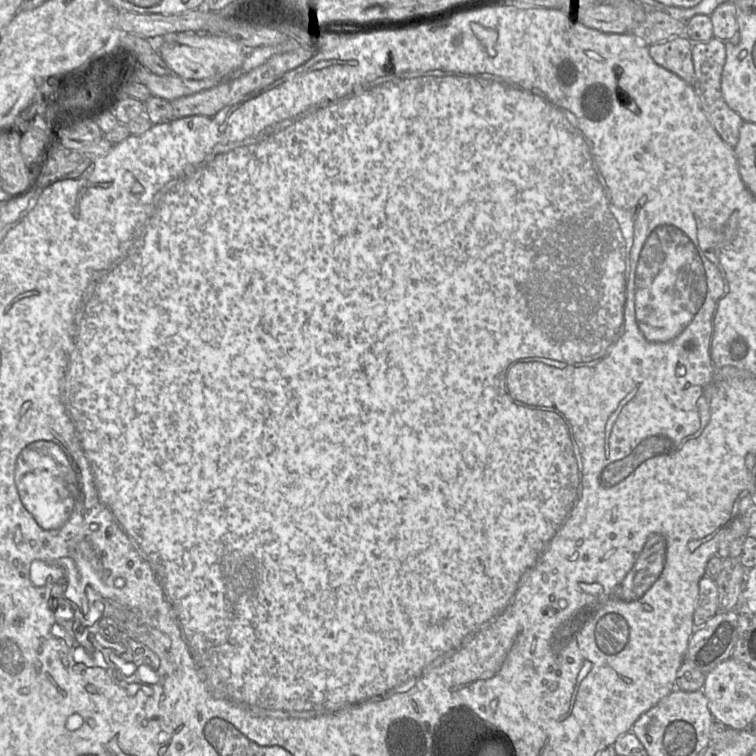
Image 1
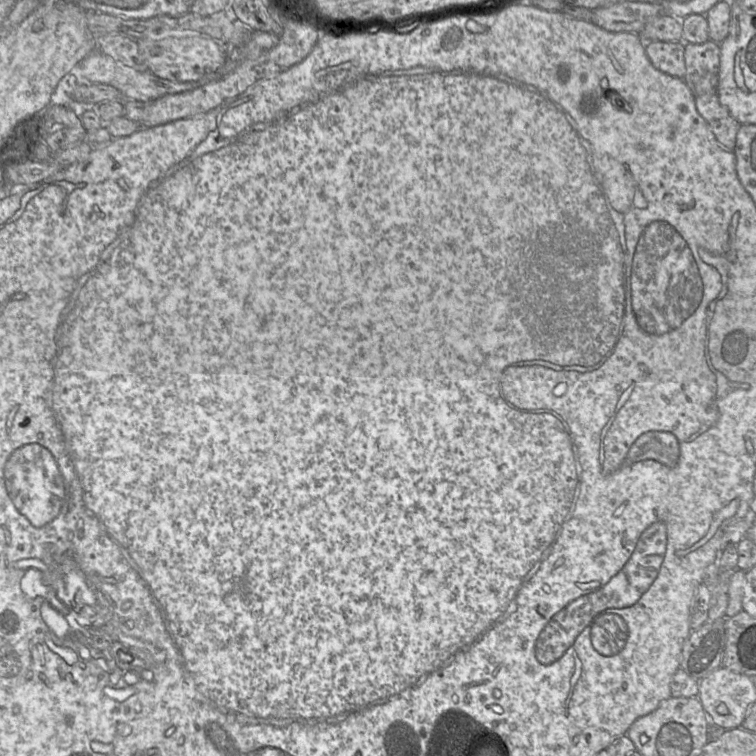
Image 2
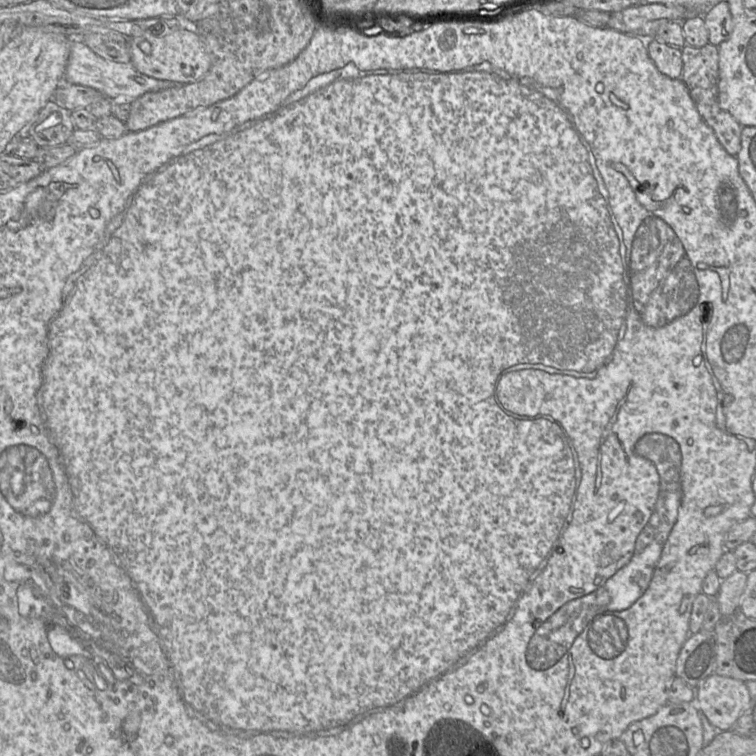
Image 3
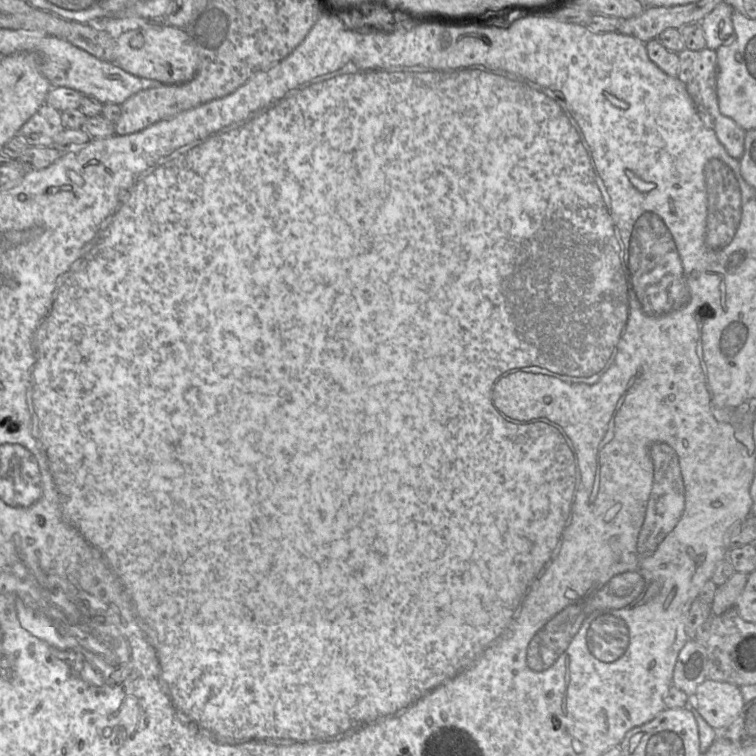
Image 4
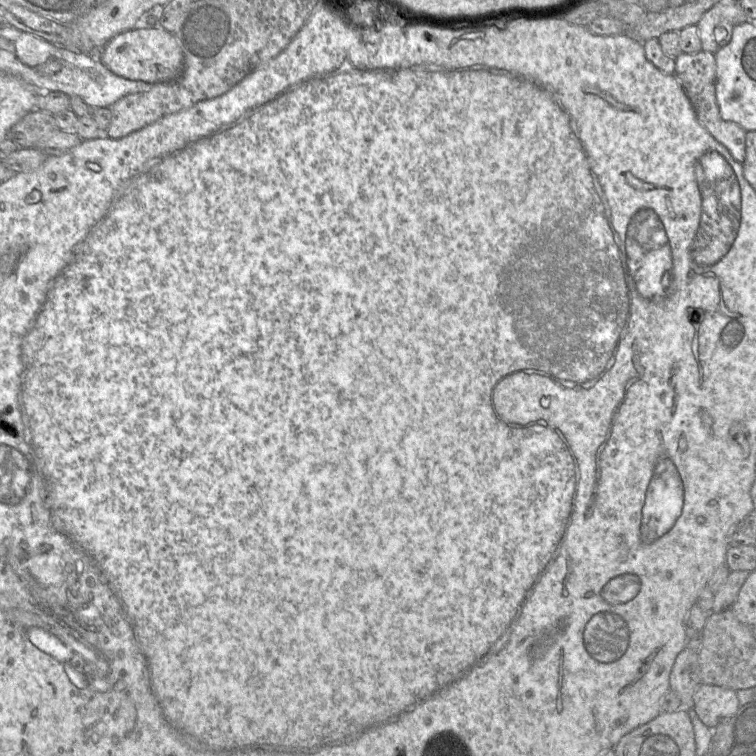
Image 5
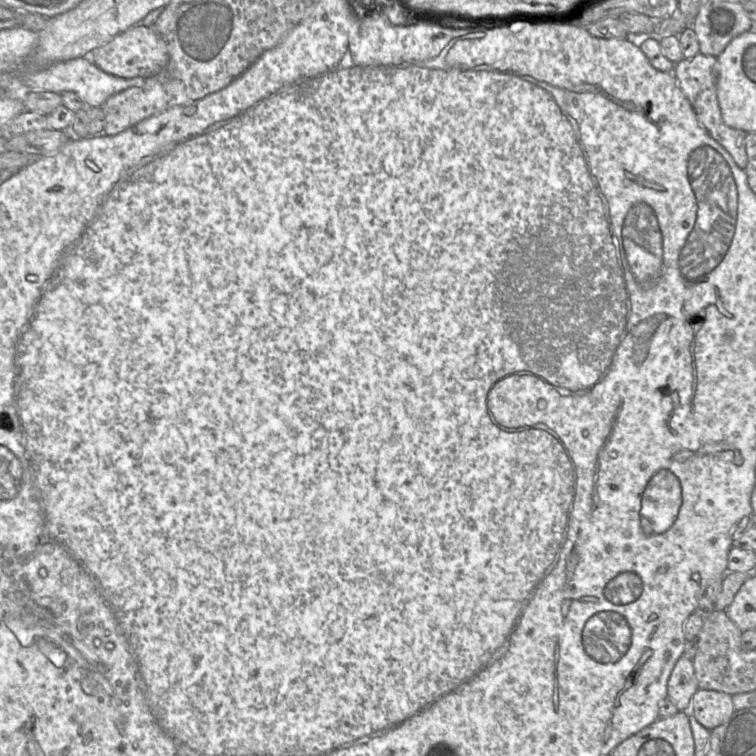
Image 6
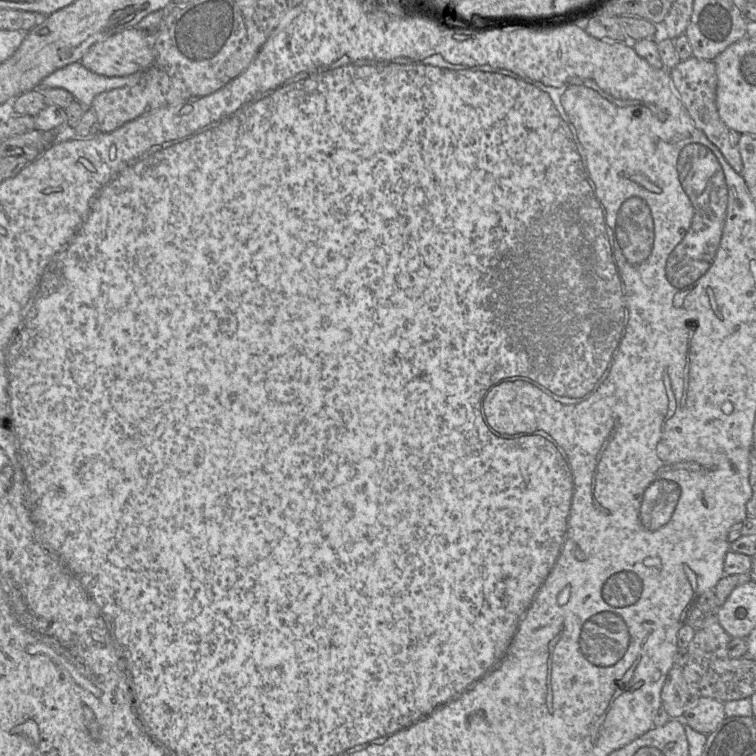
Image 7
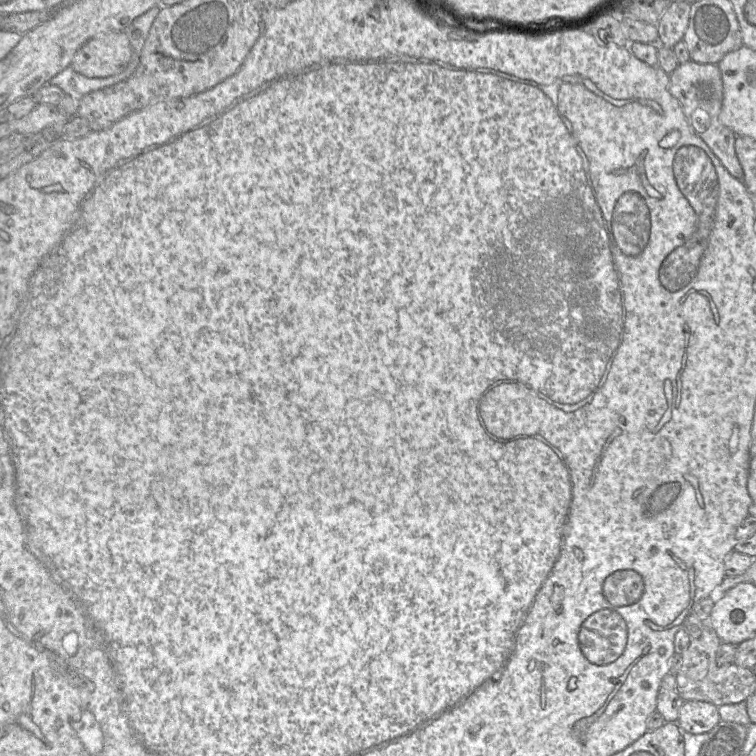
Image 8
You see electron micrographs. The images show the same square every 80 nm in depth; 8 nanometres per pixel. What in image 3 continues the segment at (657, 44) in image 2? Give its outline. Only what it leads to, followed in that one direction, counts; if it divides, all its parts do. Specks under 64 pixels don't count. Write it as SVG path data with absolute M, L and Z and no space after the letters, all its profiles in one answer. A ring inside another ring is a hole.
M655 38L646 39L647 52L656 68L671 79L681 79L681 48L668 45Z

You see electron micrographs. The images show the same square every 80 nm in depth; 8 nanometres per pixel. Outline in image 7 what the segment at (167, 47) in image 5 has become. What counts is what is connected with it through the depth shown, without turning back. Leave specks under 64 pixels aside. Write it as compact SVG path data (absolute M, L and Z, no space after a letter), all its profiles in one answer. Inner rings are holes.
M137 27L125 29L95 43L80 60L90 71L107 77L144 72L154 61L152 38Z

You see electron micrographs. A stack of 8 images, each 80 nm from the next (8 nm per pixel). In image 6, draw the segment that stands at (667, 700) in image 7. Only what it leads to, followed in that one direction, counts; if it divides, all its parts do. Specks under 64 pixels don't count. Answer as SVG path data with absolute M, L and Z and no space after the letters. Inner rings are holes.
M681 656L670 674L667 696L678 711L688 712L692 697L697 690L693 660Z

